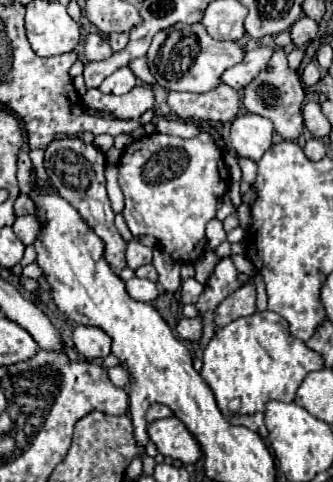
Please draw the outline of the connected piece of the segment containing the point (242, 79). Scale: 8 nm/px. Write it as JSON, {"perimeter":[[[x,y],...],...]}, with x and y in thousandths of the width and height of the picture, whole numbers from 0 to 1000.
{"perimeter":[[[769,98],[763,106],[739,106],[739,118],[667,156],[667,168],[685,172],[691,180],[709,180],[715,189],[733,185],[787,143],[805,139],[817,110],[823,110],[817,98]]]}

